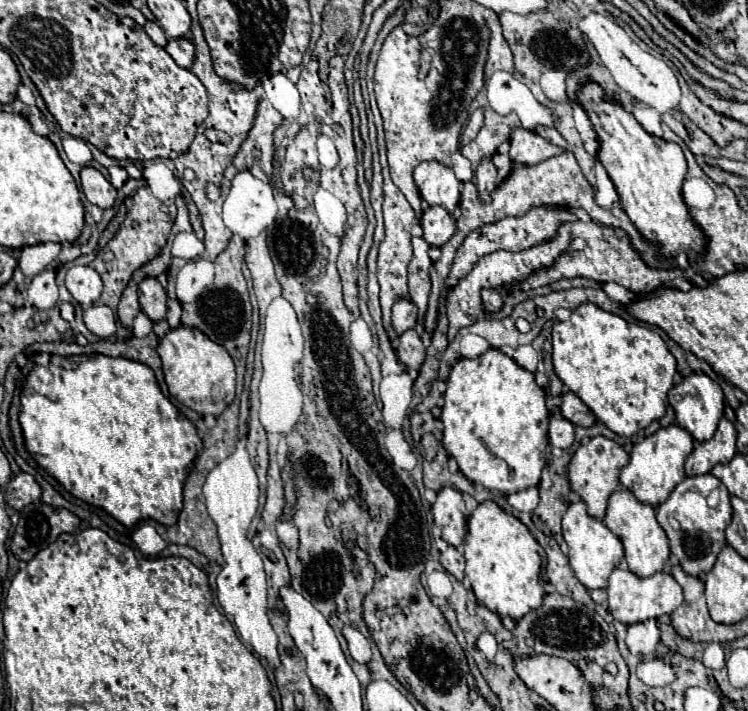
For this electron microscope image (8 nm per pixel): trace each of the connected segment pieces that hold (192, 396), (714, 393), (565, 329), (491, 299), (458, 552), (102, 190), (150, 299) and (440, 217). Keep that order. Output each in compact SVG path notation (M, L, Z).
M177 327L159 341L159 357L163 361L165 383L169 393L185 407L199 415L217 417L235 399L235 365L227 349L213 343L199 329Z
M691 375L685 377L679 385L669 391L669 403L675 409L675 417L679 427L683 427L695 441L707 441L713 437L719 419L723 417L723 391L721 387L709 379L707 375Z
M583 303L569 321L553 325L553 369L607 429L631 437L665 415L665 399L673 387L677 363L651 329L603 311L595 303Z
M483 289L481 297L483 297L483 305L485 305L485 309L489 313L495 313L495 311L499 311L503 307L503 299L501 299L497 289Z
M449 547L445 553L441 553L441 565L447 573L451 573L455 579L463 581L465 573L465 559L463 559L463 549L461 547Z
M85 167L81 171L81 185L87 201L91 205L97 205L99 209L113 209L117 193L113 185L93 167Z
M145 279L139 285L139 303L143 313L153 321L163 321L167 315L167 293L157 279Z
M429 207L421 217L423 239L431 247L443 247L455 233L455 221L443 207Z

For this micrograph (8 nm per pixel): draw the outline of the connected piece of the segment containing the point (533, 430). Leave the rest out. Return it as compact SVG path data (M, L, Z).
M487 349L477 359L459 359L451 367L439 419L443 423L441 445L457 461L459 471L469 481L481 483L489 491L499 491L503 495L511 495L539 485L541 471L545 467L543 455L549 445L549 413L545 407L545 391L537 387L533 373L519 367L511 357L507 357L499 349Z

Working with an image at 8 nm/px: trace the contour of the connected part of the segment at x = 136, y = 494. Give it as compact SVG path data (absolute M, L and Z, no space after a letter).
M53 355L49 367L37 365L25 379L19 423L31 457L73 497L101 507L125 527L147 519L175 525L183 509L183 483L201 453L201 439L193 423L161 393L147 365L107 355Z

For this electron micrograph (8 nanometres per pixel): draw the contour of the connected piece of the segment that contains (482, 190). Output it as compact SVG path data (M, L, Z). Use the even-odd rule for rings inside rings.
M483 159L483 163L475 171L475 179L477 179L475 185L477 185L481 199L489 199L489 195L495 191L495 177L497 177L497 169L495 169L493 161Z

